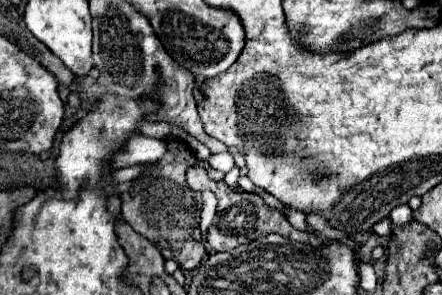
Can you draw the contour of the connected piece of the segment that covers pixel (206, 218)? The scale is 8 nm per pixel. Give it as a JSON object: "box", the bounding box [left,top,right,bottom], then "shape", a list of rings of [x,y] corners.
{"box":[200,190,218,234],"shape":[[[210,190],[202,191],[202,210],[200,213],[200,230],[205,234],[213,221],[217,218],[218,199]]]}

